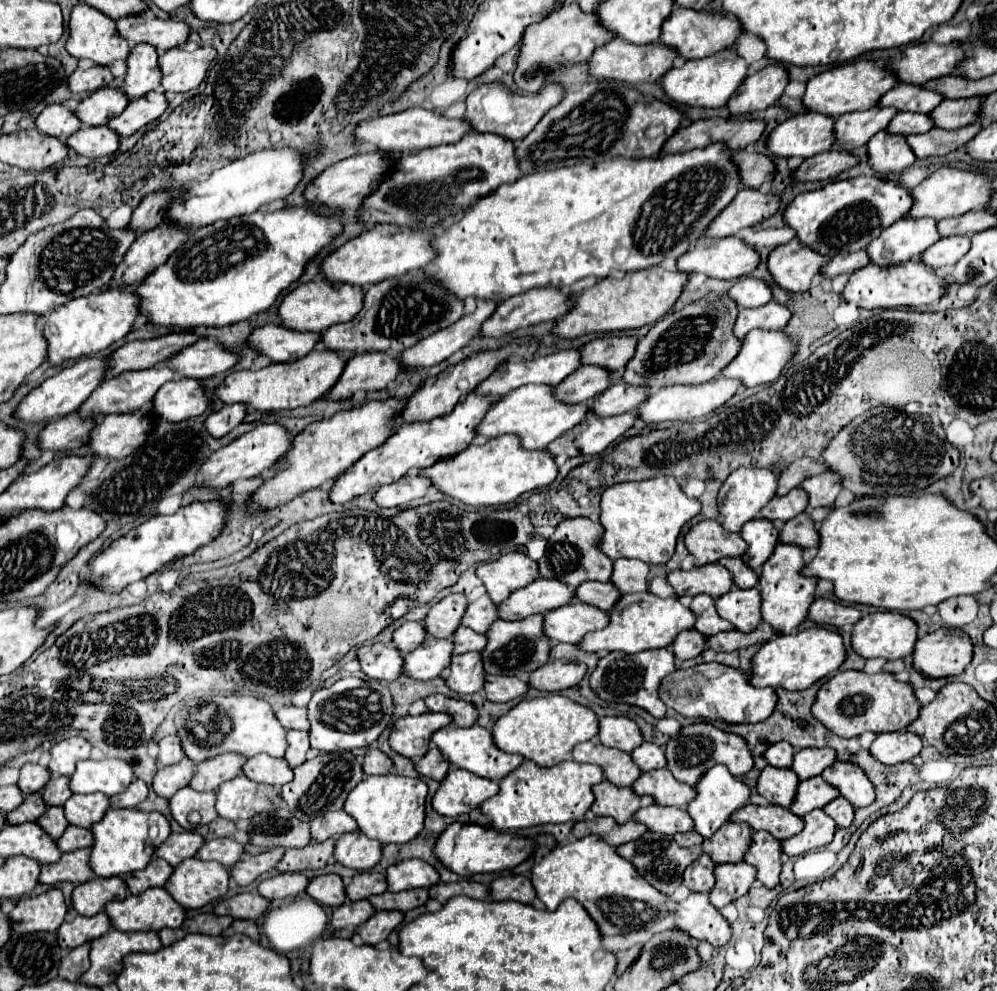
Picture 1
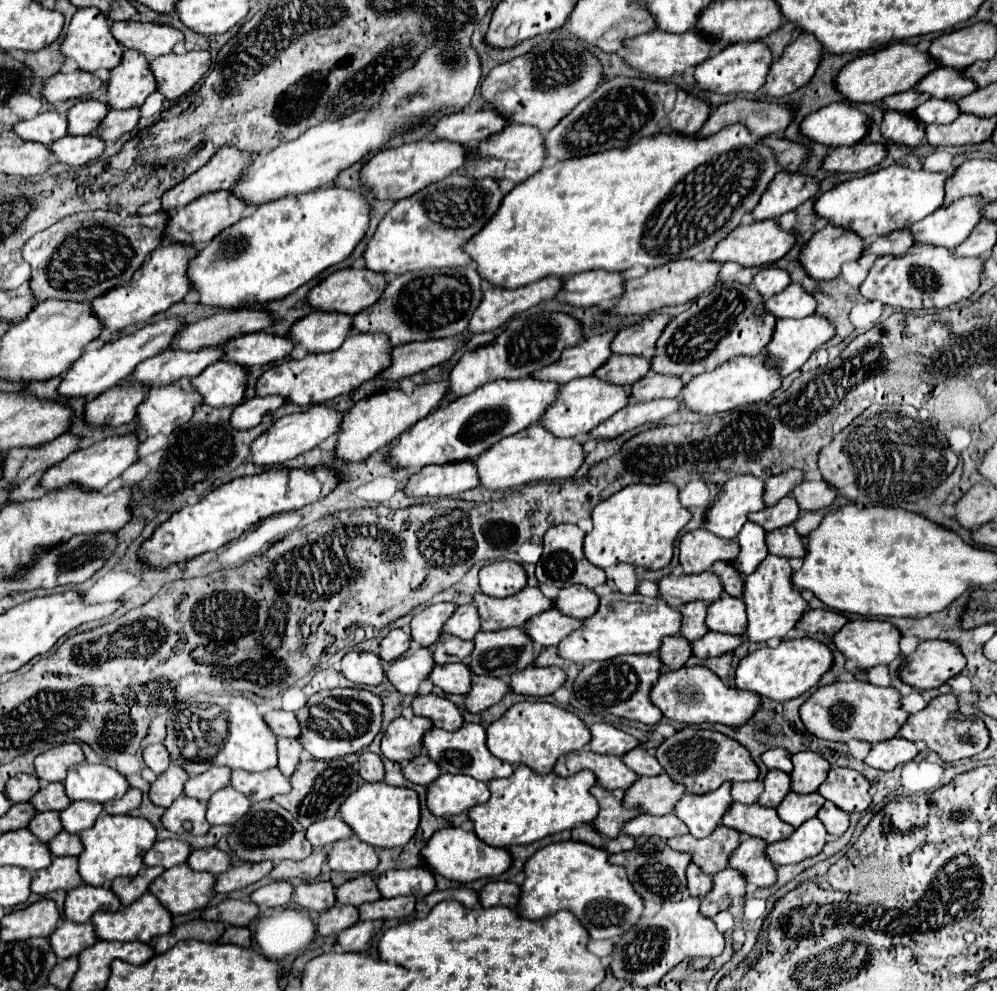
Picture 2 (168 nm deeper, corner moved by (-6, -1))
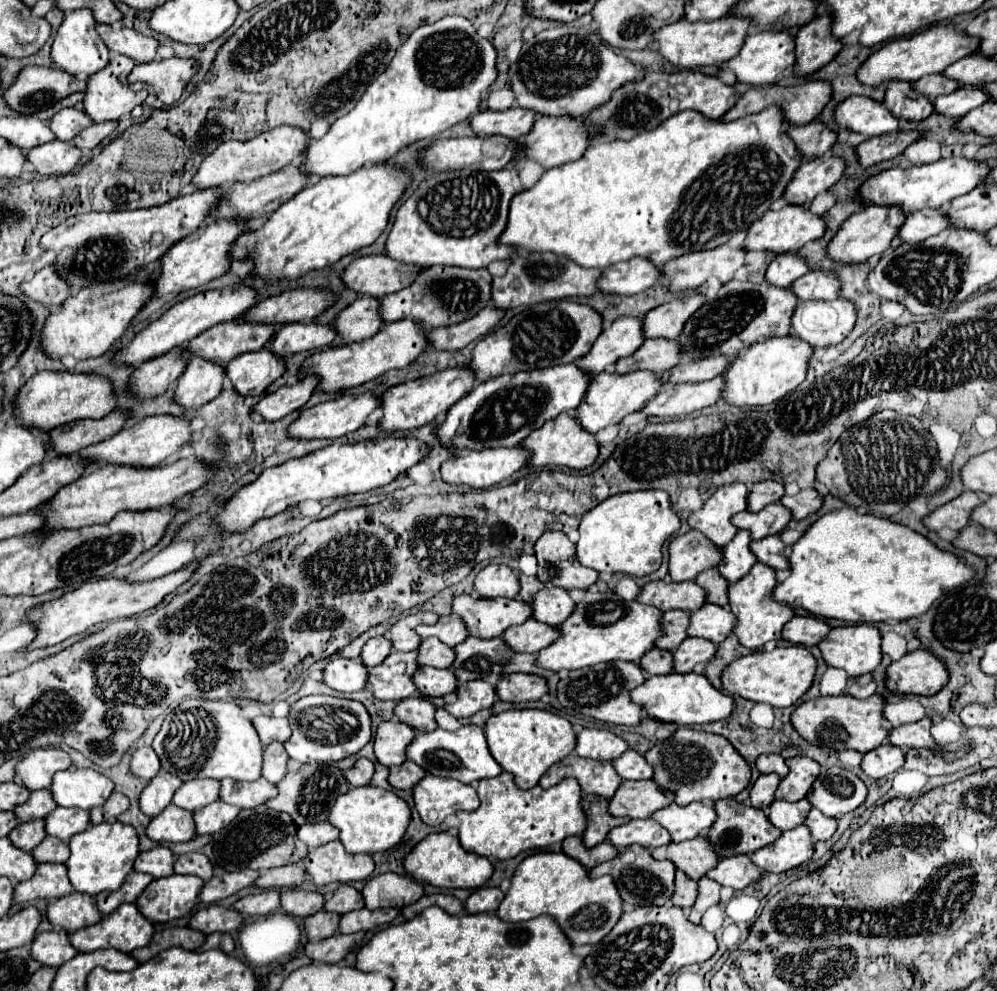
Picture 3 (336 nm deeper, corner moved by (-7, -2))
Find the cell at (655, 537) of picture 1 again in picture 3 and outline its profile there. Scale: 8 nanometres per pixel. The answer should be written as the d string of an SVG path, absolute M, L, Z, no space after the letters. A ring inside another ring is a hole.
M634 491L612 495L580 519L576 557L584 567L596 569L598 573L626 573L644 577L660 567L662 545L678 529L680 519L670 507L670 497L666 491Z

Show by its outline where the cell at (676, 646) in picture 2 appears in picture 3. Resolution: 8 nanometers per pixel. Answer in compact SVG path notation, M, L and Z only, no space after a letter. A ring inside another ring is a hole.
M654 647L640 659L640 665L650 675L666 675L672 671L672 653Z

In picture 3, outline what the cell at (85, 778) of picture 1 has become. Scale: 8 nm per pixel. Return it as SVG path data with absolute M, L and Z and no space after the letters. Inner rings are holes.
M66 769L52 777L52 797L60 807L92 809L106 803L114 783L94 769Z

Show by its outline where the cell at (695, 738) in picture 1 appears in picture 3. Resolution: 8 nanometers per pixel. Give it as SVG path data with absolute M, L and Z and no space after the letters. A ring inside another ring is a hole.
M680 727L666 741L658 741L646 755L646 761L654 767L654 781L676 795L678 805L692 801L716 801L722 797L738 795L750 783L750 767L742 755L720 735Z

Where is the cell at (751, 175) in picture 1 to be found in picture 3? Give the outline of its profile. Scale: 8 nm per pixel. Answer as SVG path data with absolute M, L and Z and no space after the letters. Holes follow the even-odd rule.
M818 119L810 121L806 125L790 125L790 129L786 129L786 133L794 139L794 143L802 151L802 155L808 155L808 157L822 157L836 143L836 133L830 131Z

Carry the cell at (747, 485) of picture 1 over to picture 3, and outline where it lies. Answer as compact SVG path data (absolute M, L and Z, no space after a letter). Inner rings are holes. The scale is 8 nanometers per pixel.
M730 483L716 489L716 493L688 517L692 529L702 531L716 547L724 547L736 535L730 517L746 509L748 487L744 483Z

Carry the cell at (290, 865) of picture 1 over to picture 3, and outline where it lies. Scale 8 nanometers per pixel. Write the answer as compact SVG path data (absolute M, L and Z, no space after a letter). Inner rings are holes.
M284 865L284 867L274 867L270 871L262 871L258 881L254 881L256 887L260 889L294 889L304 881L306 873L302 865Z

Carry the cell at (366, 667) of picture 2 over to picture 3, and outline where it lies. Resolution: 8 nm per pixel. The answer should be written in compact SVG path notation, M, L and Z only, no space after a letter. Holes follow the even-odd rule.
M336 657L324 667L324 683L340 693L354 693L366 687L368 669L358 659Z

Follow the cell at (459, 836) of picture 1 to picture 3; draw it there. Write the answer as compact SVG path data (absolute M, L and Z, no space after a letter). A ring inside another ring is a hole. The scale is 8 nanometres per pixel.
M430 833L426 839L422 839L404 859L404 869L408 877L414 877L416 881L444 887L444 889L478 889L482 887L494 867L486 857L476 857L472 853L466 853L458 841L456 835L450 833Z

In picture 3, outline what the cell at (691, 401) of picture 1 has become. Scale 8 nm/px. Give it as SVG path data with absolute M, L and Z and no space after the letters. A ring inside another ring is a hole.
M792 335L786 337L770 337L754 343L750 349L740 353L724 373L726 387L724 399L732 405L768 405L782 399L786 393L794 391L808 373L808 361L812 357L810 345L806 341L798 341Z

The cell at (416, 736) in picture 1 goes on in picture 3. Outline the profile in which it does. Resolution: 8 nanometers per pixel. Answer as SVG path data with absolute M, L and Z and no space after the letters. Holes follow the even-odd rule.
M380 723L374 733L376 759L388 769L400 767L406 761L406 745L414 739L414 735L416 731L404 723Z

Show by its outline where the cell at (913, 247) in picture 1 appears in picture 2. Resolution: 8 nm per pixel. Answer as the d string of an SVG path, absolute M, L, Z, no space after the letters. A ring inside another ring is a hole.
M967 196L967 198L955 200L949 208L939 208L933 214L929 214L927 218L919 220L917 224L911 224L909 232L911 232L915 244L937 244L937 246L953 250L953 248L957 248L969 236L973 226L979 224L979 220L981 220L979 210L981 210L981 198Z

